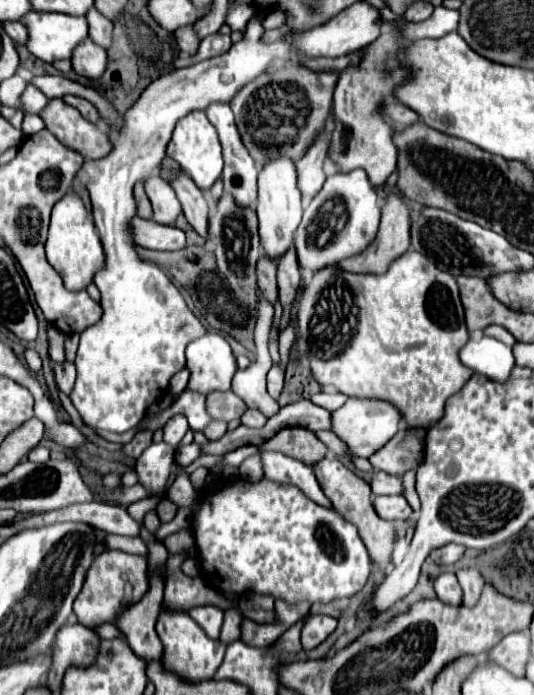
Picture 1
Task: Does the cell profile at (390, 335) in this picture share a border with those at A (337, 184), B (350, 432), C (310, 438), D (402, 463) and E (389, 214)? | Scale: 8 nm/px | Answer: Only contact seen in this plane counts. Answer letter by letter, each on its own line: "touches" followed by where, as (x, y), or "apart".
A: touches (321, 267)
B: touches (382, 399)
C: apart
D: touches (415, 427)
E: touches (371, 272)

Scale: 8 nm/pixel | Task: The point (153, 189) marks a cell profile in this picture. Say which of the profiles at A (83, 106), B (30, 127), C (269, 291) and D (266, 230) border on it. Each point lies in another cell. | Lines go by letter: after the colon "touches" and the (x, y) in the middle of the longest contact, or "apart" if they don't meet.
A: apart
B: apart
C: apart
D: apart

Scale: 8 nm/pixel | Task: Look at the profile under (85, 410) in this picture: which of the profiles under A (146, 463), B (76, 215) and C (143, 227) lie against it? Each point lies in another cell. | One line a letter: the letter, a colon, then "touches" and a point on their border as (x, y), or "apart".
A: apart
B: touches (101, 244)
C: touches (132, 231)

